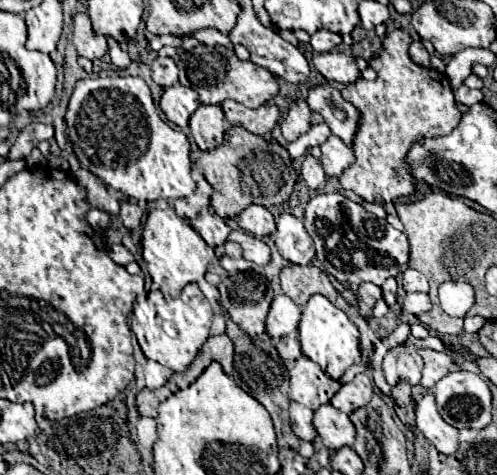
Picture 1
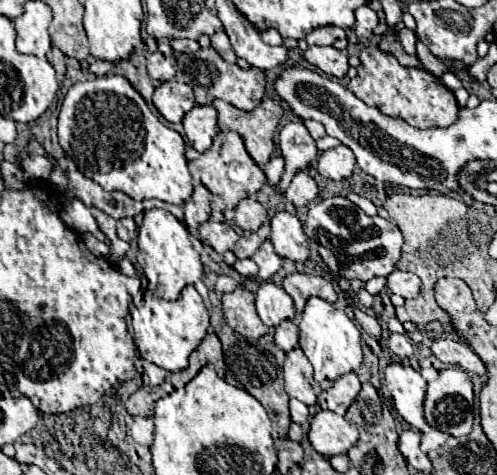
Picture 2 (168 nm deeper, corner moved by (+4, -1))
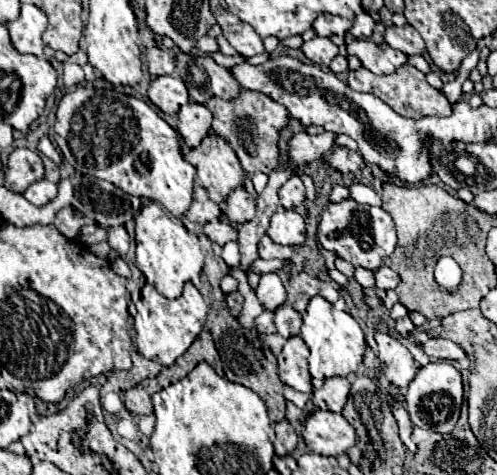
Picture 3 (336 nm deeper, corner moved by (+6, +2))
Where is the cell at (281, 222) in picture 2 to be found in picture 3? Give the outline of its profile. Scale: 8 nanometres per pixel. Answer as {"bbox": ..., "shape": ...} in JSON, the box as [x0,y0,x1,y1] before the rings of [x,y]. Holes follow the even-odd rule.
{"bbox":[268,208,306,246],"shape":[[[278,208],[276,214],[270,220],[268,236],[276,244],[302,246],[304,240],[306,240],[306,224],[304,224],[304,218],[298,212],[294,212],[294,210]]]}

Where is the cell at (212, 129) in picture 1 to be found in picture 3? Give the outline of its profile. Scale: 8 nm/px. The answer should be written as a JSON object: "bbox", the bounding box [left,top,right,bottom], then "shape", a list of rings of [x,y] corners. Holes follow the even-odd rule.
{"bbox":[178,102,212,148],"shape":[[[188,102],[178,112],[178,132],[184,138],[186,146],[196,148],[208,134],[212,124],[212,112],[206,104]]]}

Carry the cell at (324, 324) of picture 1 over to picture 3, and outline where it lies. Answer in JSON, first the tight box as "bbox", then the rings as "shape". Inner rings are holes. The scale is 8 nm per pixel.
{"bbox":[302,296,366,378],"shape":[[[314,296],[308,304],[302,324],[302,340],[310,348],[310,374],[312,378],[332,378],[332,376],[348,376],[358,370],[362,362],[362,354],[366,350],[366,340],[360,324],[342,310],[336,310],[326,298]]]}

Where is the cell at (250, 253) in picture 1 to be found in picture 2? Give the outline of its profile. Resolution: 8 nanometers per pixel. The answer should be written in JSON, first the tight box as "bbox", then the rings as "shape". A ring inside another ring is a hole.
{"bbox":[252,241,284,281],"shape":[[[264,241],[260,245],[260,249],[254,253],[252,259],[260,267],[260,275],[262,275],[260,279],[262,281],[268,281],[274,273],[278,273],[282,269],[282,261],[284,261],[280,255],[276,255],[276,251],[274,251],[274,247],[272,247],[270,241]]]}

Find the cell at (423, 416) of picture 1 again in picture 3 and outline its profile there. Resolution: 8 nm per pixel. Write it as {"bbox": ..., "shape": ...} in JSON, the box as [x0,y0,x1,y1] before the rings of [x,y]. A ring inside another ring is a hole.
{"bbox":[376,332,418,390],"shape":[[[376,332],[376,344],[378,344],[378,358],[382,362],[382,372],[400,390],[406,390],[406,386],[414,380],[414,374],[418,374],[418,366],[414,364],[412,354],[390,334]]]}

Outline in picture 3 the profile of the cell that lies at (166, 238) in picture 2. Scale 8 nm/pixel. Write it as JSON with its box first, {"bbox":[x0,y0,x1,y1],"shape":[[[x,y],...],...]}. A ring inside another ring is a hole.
{"bbox":[136,204,204,298],"shape":[[[148,204],[146,208],[140,210],[140,214],[136,216],[136,266],[138,270],[146,276],[146,282],[154,284],[156,290],[166,296],[166,298],[178,298],[182,294],[182,288],[186,282],[192,282],[197,288],[200,288],[200,274],[202,266],[204,266],[204,254],[200,250],[200,246],[192,240],[190,232],[184,228],[184,224],[180,224],[178,218],[170,218],[158,204]]]}

